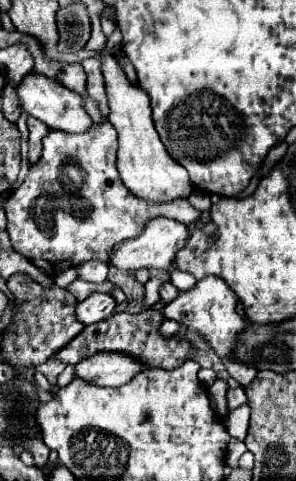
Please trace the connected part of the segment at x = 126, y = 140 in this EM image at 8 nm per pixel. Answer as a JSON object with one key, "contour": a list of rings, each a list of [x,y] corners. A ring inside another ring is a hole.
{"contour":[[[93,18],[93,32],[85,48],[96,54],[102,62],[102,71],[105,80],[105,91],[109,102],[109,122],[115,126],[119,134],[119,150],[117,150],[117,170],[121,176],[121,182],[137,196],[149,202],[173,202],[177,198],[187,198],[194,187],[189,180],[189,174],[181,164],[177,164],[169,152],[165,152],[165,146],[161,144],[157,130],[153,126],[152,110],[149,96],[138,84],[132,84],[123,74],[123,70],[114,56],[103,52],[106,45],[106,36],[101,32],[101,22]]]}

